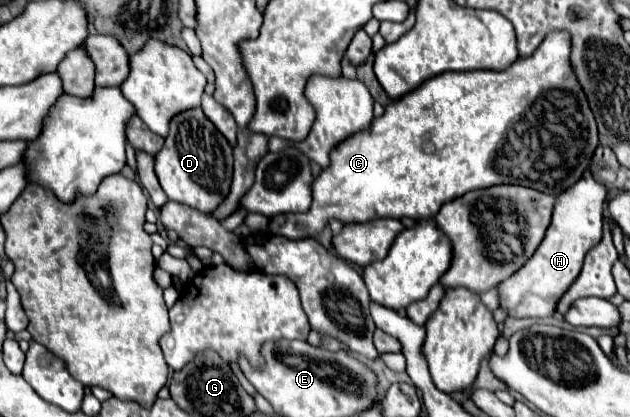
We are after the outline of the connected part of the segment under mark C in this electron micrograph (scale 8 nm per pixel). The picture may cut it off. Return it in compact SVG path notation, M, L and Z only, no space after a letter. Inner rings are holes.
M559 30L559 32L549 32L545 36L545 40L541 42L541 46L529 56L529 58L519 58L515 60L507 70L503 72L493 72L493 70L471 70L471 72L445 72L441 76L435 76L433 80L425 80L425 84L421 84L421 88L415 88L413 92L401 96L401 100L393 100L387 108L385 114L381 118L375 118L371 124L371 130L353 134L351 138L347 138L345 142L341 142L341 146L337 146L331 152L331 166L324 169L312 184L312 203L309 210L305 213L281 214L271 218L271 226L269 232L271 234L279 234L291 240L299 240L299 238L309 238L317 232L323 230L323 226L331 220L331 218L349 224L349 222L365 222L365 220L373 220L373 218L403 218L409 216L413 220L421 220L421 218L433 218L439 208L449 202L455 200L459 196L463 196L465 192L477 190L477 188L489 188L495 184L521 184L521 186L529 186L529 188L537 188L541 192L563 192L567 190L571 184L575 184L583 172L587 170L591 156L595 152L595 148L599 146L597 140L597 122L595 118L591 120L591 108L587 102L587 96L581 88L581 84L577 82L573 68L571 68L571 36L567 30Z

